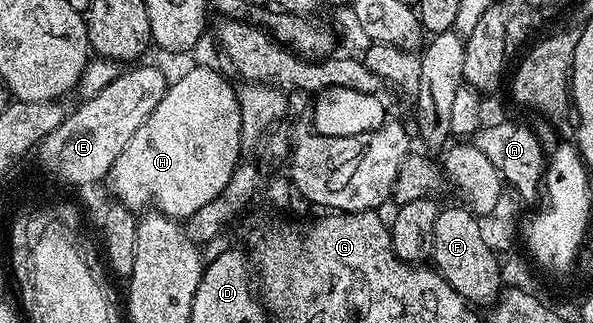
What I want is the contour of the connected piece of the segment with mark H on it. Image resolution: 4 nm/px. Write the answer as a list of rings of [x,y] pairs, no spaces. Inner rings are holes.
[[[193,65],[191,67],[192,70],[188,70],[185,72],[184,75],[181,76],[180,79],[177,80],[177,82],[173,81],[171,85],[169,85],[167,92],[164,93],[162,96],[162,100],[158,104],[158,108],[154,108],[154,112],[150,112],[150,116],[146,116],[146,124],[142,124],[142,128],[138,128],[138,132],[134,132],[134,136],[130,136],[130,144],[126,144],[126,148],[122,148],[122,156],[118,156],[118,160],[114,160],[114,164],[110,168],[110,172],[107,176],[107,181],[109,183],[112,182],[112,190],[115,195],[115,197],[126,207],[127,210],[131,210],[133,212],[140,212],[143,211],[145,208],[143,206],[148,206],[153,202],[155,209],[159,211],[159,213],[162,213],[167,216],[167,218],[175,218],[177,220],[186,220],[190,217],[191,214],[194,212],[198,212],[198,208],[203,208],[205,204],[210,204],[210,200],[214,200],[218,197],[218,195],[222,192],[222,188],[226,188],[226,184],[230,184],[230,180],[234,176],[234,172],[236,171],[236,167],[241,165],[242,158],[240,158],[240,152],[242,152],[242,145],[240,140],[240,133],[242,132],[242,116],[239,114],[239,96],[238,96],[238,90],[237,87],[232,87],[230,83],[227,82],[226,79],[223,78],[222,75],[219,74],[219,69],[213,68],[211,66],[199,66],[199,65]]]

